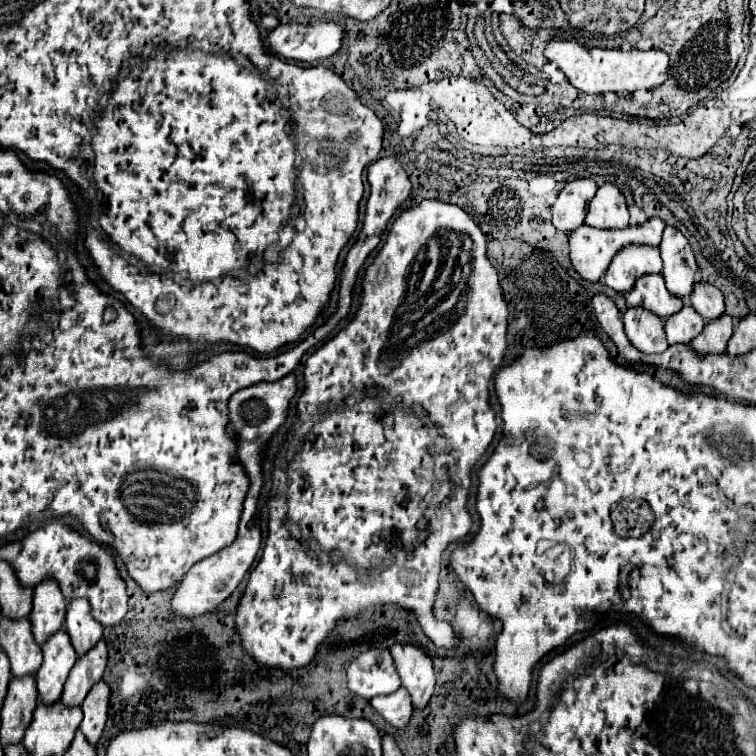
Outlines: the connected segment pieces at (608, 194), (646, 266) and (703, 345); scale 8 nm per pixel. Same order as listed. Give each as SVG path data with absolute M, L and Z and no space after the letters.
M603 184L595 198L589 202L587 226L601 228L601 230L623 230L629 228L629 212L625 198L613 184Z
M627 246L617 254L605 272L603 284L615 292L629 292L637 278L645 274L661 274L661 256L657 248L651 246Z
M723 314L717 318L717 322L709 322L703 332L691 342L693 352L699 356L715 356L715 354L725 354L727 352L727 342L733 334L733 320Z

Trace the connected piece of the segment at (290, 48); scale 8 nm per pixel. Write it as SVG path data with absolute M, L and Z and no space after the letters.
M335 22L313 24L279 24L267 34L273 54L297 62L323 60L341 46L343 30Z

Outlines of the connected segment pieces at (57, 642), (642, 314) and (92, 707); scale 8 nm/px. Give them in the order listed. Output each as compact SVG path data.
M65 628L53 634L43 646L43 664L37 672L37 690L39 702L43 706L53 706L63 692L63 684L77 660L77 654L65 634Z
M629 308L623 314L625 334L629 342L643 354L661 354L669 346L663 332L663 322L649 310Z
M101 680L93 690L89 692L89 698L81 704L83 710L83 722L79 724L79 730L85 734L87 742L91 746L97 746L103 726L107 722L107 706L109 706L109 686Z

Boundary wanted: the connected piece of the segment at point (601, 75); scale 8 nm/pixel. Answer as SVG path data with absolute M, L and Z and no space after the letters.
M553 38L545 48L545 58L555 64L565 78L585 94L631 94L635 90L653 90L667 80L669 56L661 50L605 50L605 48L583 48L577 42Z

